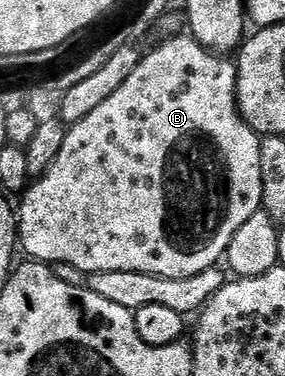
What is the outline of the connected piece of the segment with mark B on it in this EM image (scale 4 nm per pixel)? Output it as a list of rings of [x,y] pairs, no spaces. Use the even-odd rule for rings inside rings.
[[[178,36],[167,37],[170,39],[167,42],[160,43],[151,54],[149,52],[143,53],[136,72],[132,72],[132,76],[128,76],[128,80],[124,80],[124,84],[120,84],[120,88],[116,88],[116,92],[112,92],[112,96],[108,96],[108,100],[104,100],[104,104],[100,104],[100,108],[96,108],[93,112],[88,112],[88,116],[84,116],[84,120],[80,120],[76,125],[67,129],[64,148],[60,148],[60,156],[56,156],[56,160],[52,160],[52,168],[48,168],[48,172],[44,172],[40,178],[33,179],[27,185],[20,198],[22,207],[19,205],[16,210],[16,221],[18,223],[18,242],[20,243],[21,249],[23,246],[30,253],[27,255],[33,261],[45,262],[47,264],[63,262],[72,268],[76,268],[83,275],[95,274],[96,272],[144,272],[152,276],[168,276],[169,278],[196,276],[208,268],[218,266],[223,261],[228,244],[232,244],[232,236],[236,236],[236,232],[240,232],[240,227],[248,220],[248,216],[252,216],[257,210],[262,209],[260,176],[260,146],[262,138],[242,119],[242,115],[238,113],[237,65],[229,57],[215,54],[213,50],[205,50],[193,36],[185,36],[186,38],[174,37]]]

